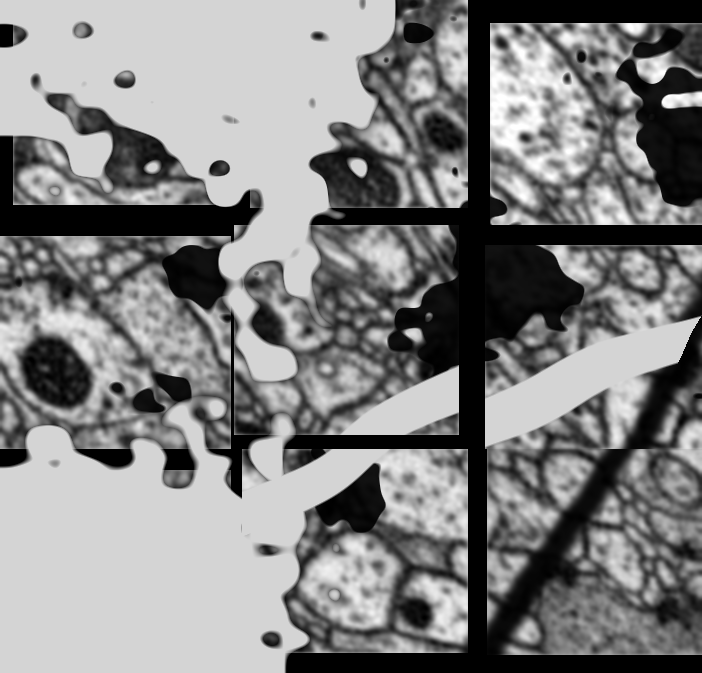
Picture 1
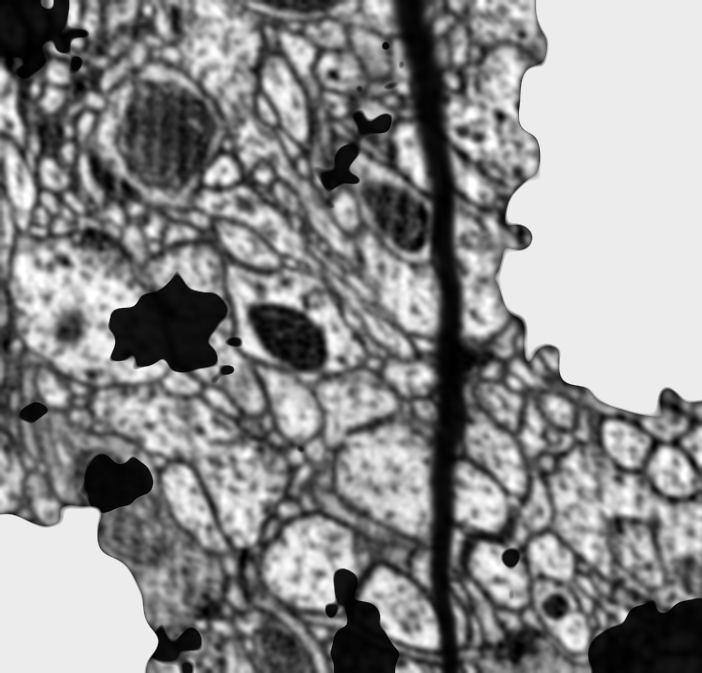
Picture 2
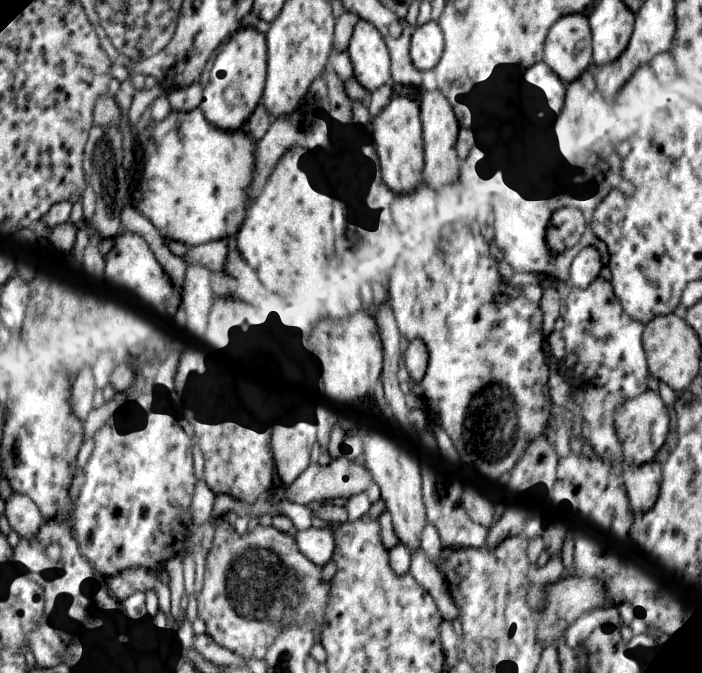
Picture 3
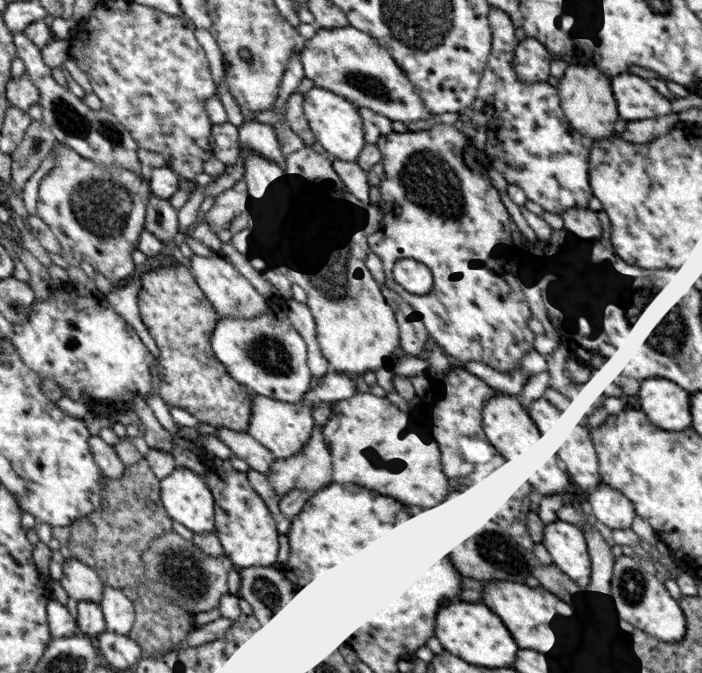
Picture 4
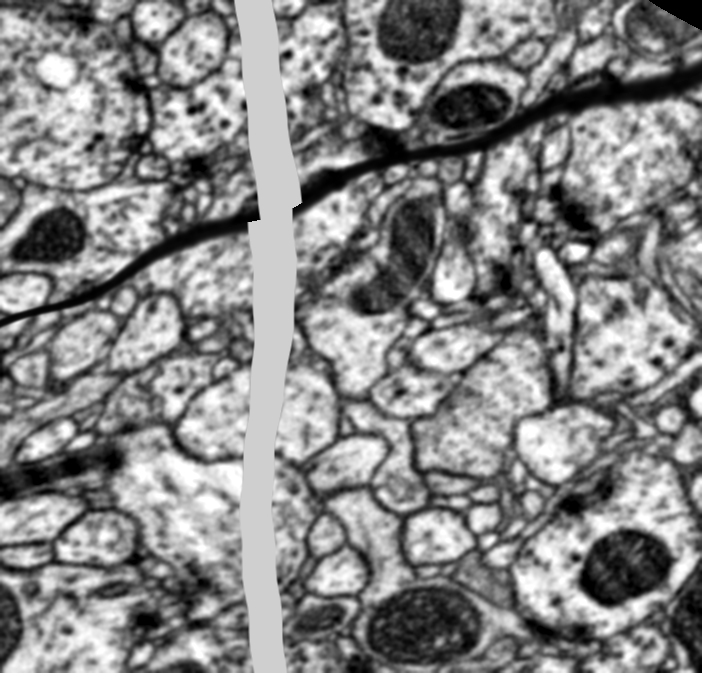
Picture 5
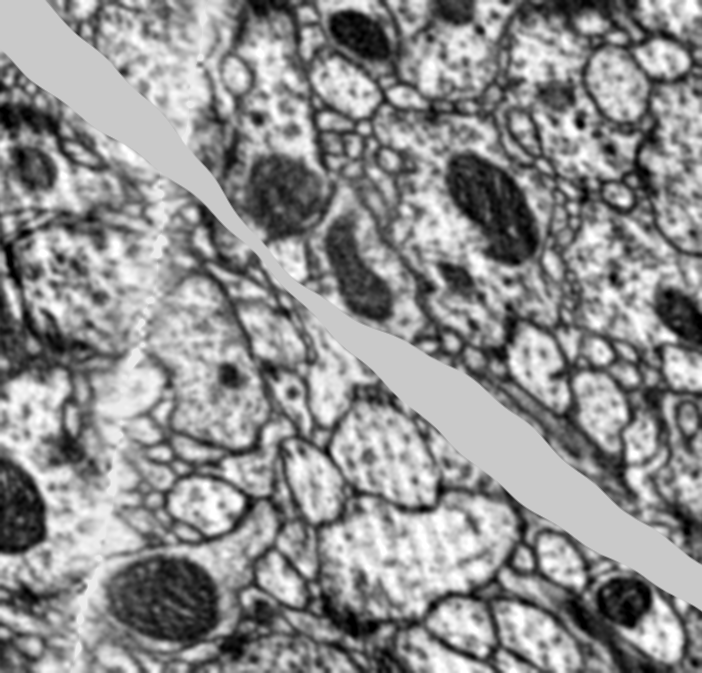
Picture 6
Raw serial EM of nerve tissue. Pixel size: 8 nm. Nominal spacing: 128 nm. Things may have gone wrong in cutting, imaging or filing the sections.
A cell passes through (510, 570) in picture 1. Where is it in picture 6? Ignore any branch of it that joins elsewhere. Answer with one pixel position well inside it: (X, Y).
(530, 631)

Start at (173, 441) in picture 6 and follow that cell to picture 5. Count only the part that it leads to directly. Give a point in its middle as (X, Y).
(440, 483)

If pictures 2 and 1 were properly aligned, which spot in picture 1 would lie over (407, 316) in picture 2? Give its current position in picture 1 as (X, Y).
(367, 287)

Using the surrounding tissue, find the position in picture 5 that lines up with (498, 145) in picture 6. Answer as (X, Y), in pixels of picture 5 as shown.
(317, 155)

